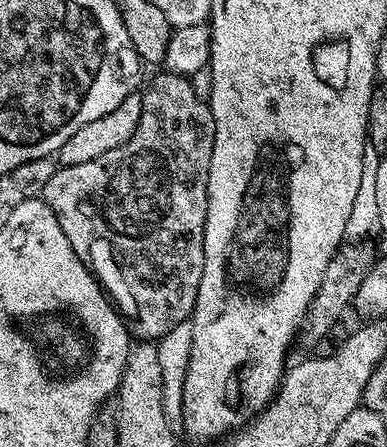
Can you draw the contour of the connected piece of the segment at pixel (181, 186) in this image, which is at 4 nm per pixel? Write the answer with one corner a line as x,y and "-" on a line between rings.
162,71
159,77
150,81
147,89
141,90
142,114
140,127
136,127
136,135
124,143
124,147
116,147
116,151
108,151
108,155
100,155
100,159
92,159
92,163
79,165
62,165
55,168
52,179
44,186
41,200
46,202
49,209
56,215
64,235
68,235
68,243
76,251
76,255
86,264
91,273
97,277
98,282
106,291
106,296
114,302
114,308
122,315
127,329
138,341
157,342
159,338
166,337
173,329
185,326
188,318
194,311
194,303
200,285
200,275
204,271
204,227
208,215
208,171
212,163
212,147
216,135
216,123
212,119
209,104
198,97
190,86
190,78
182,77
179,73

